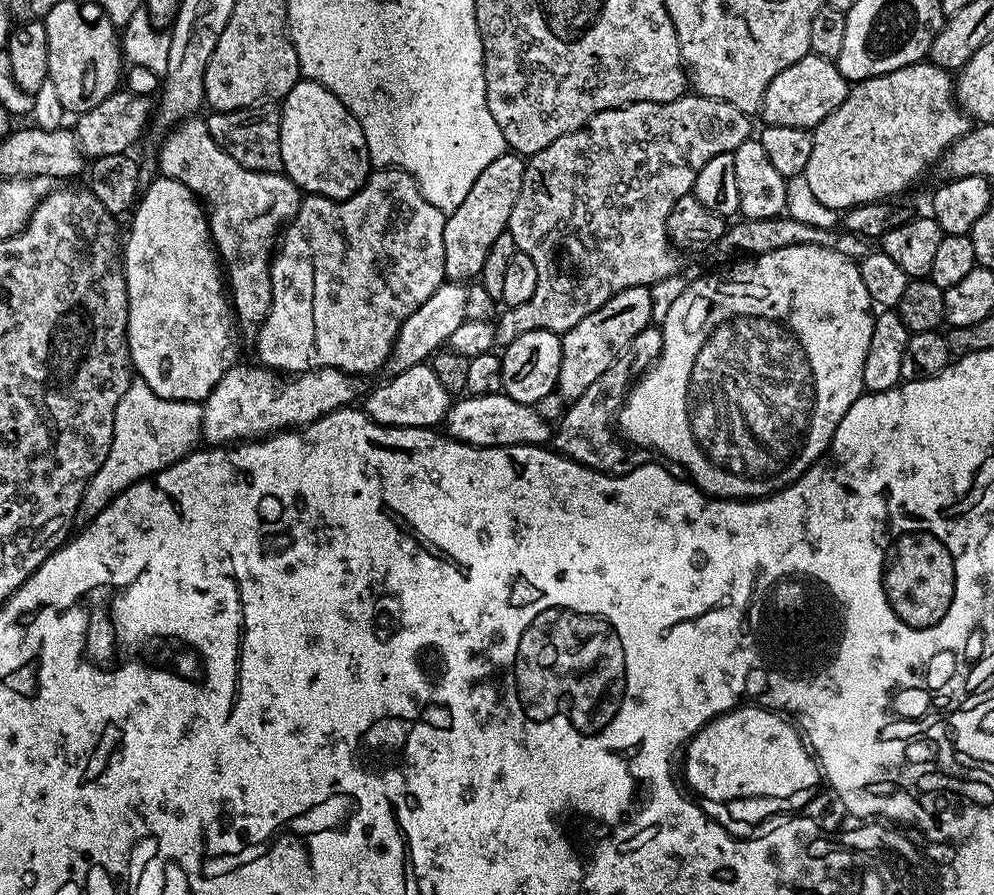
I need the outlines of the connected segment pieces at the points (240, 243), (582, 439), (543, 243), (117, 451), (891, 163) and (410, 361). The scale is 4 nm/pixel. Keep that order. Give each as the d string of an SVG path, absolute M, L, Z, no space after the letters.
M185 118L169 132L172 133L165 138L164 145L160 148L159 175L182 182L182 186L186 186L202 201L206 209L208 228L212 231L212 243L216 246L220 263L226 273L226 284L230 289L230 303L235 319L241 329L259 329L270 310L274 249L281 235L282 225L291 220L298 210L302 199L301 189L279 172L255 172L234 162L234 158L230 158L230 154L226 154L226 150L222 150L218 142L214 142L207 119Z
M649 326L637 334L632 343L617 356L610 370L606 370L606 374L602 374L595 382L590 382L582 398L571 401L565 407L564 415L558 421L560 429L557 427L554 432L555 451L592 468L595 472L606 472L609 476L630 474L630 470L649 463L649 453L643 448L625 443L614 425L634 378L651 368L652 362L660 357L661 350L662 334L659 327Z
M685 94L674 102L634 102L621 108L611 108L594 114L584 127L558 138L558 142L550 142L546 150L531 156L525 163L522 190L518 190L514 210L510 210L506 231L514 238L516 251L530 254L530 259L534 261L534 267L538 270L538 290L534 290L534 298L530 298L530 302L522 302L522 306L513 308L505 307L504 313L503 311L499 313L494 324L497 345L507 346L510 342L514 342L514 338L522 334L530 334L530 330L535 328L561 334L569 332L574 326L578 326L578 322L582 322L582 318L586 318L586 314L594 314L598 306L610 302L614 294L622 290L630 290L630 286L651 286L662 278L677 275L681 271L679 260L681 257L677 249L673 248L672 241L668 239L670 210L674 210L674 202L678 202L678 198L691 193L694 182L698 178L698 170L702 170L702 166L706 166L710 158L718 158L718 154L727 152L734 153L738 150L738 146L742 146L742 142L749 140L753 132L752 124L748 120L751 120L749 113L738 110L738 106L730 106L730 102L722 102L709 96Z
M133 379L126 394L122 394L122 402L118 402L114 410L114 438L110 442L110 454L106 454L106 462L102 462L86 486L79 515L84 518L96 516L134 482L155 476L166 466L187 456L201 443L203 413L203 403L158 398L158 394L154 394L144 380Z
M931 62L902 66L890 74L875 76L851 85L848 97L817 128L811 129L814 146L804 177L810 182L818 202L837 210L847 210L875 200L896 198L928 167L935 165L955 140L968 133L969 117L956 102L954 80L949 69Z
M445 282L402 322L398 330L396 340L392 344L392 352L388 355L386 365L389 373L395 374L402 370L410 370L410 366L418 366L425 362L431 361L437 352L441 351L447 345L450 334L462 326L462 322L467 320L466 316L466 296L469 289L460 282Z

